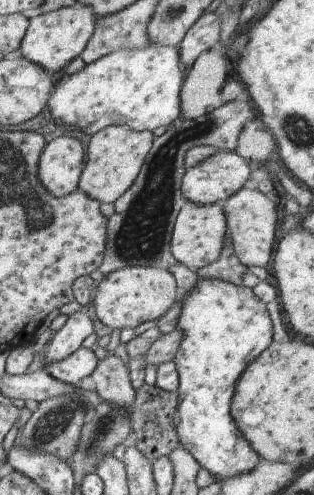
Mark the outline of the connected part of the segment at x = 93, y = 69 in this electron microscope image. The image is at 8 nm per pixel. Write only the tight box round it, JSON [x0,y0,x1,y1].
[45,43,186,136]

